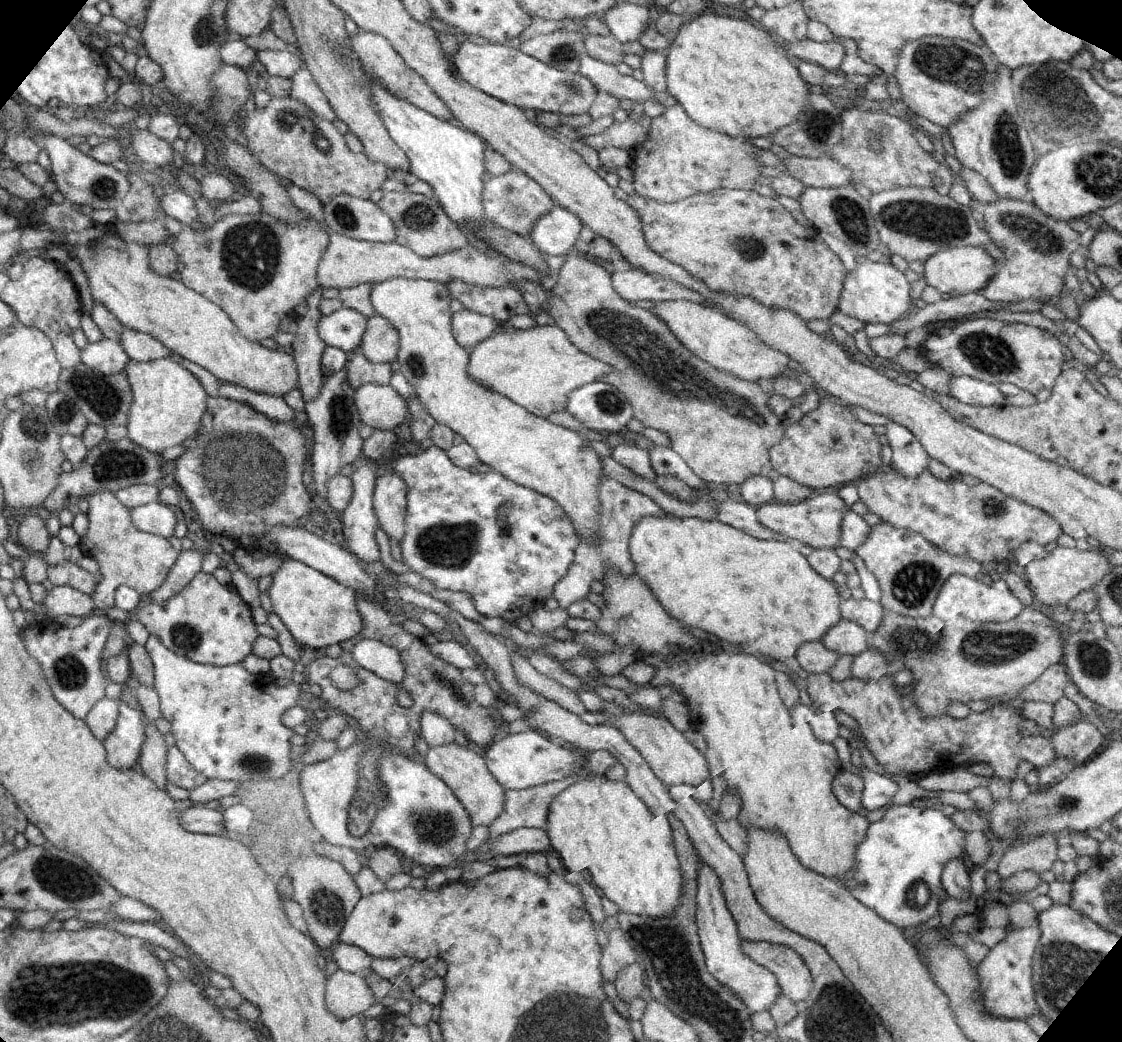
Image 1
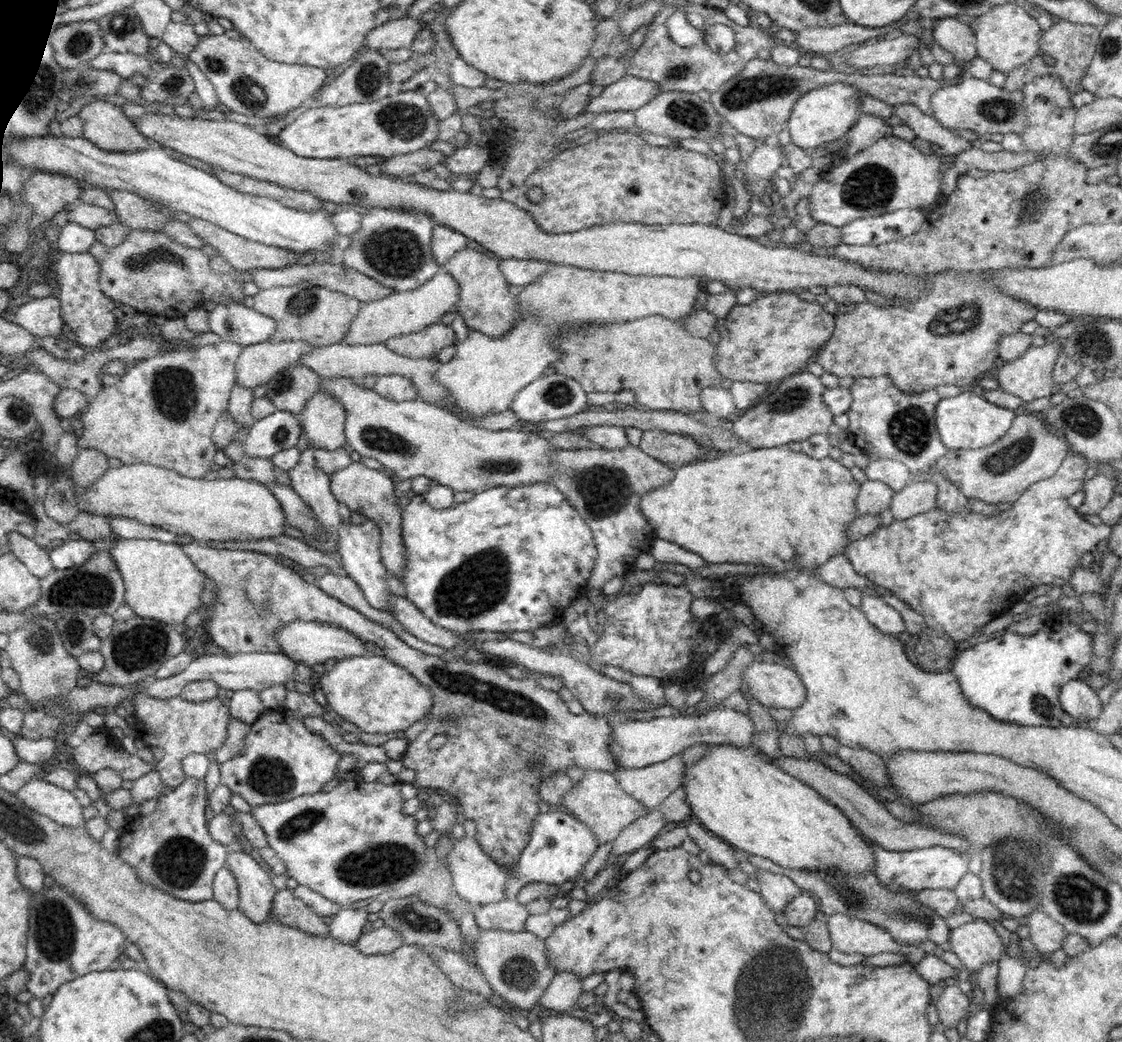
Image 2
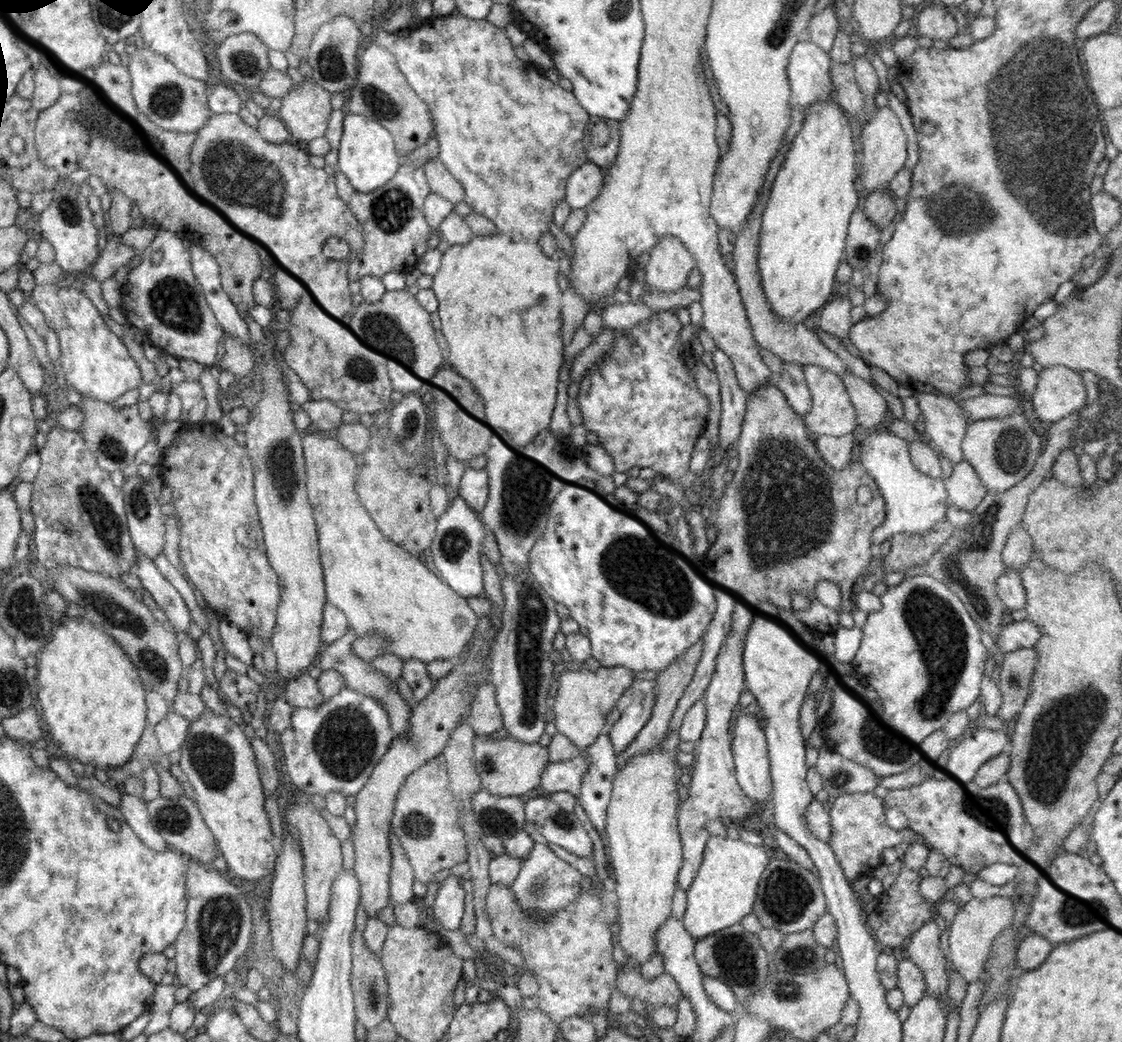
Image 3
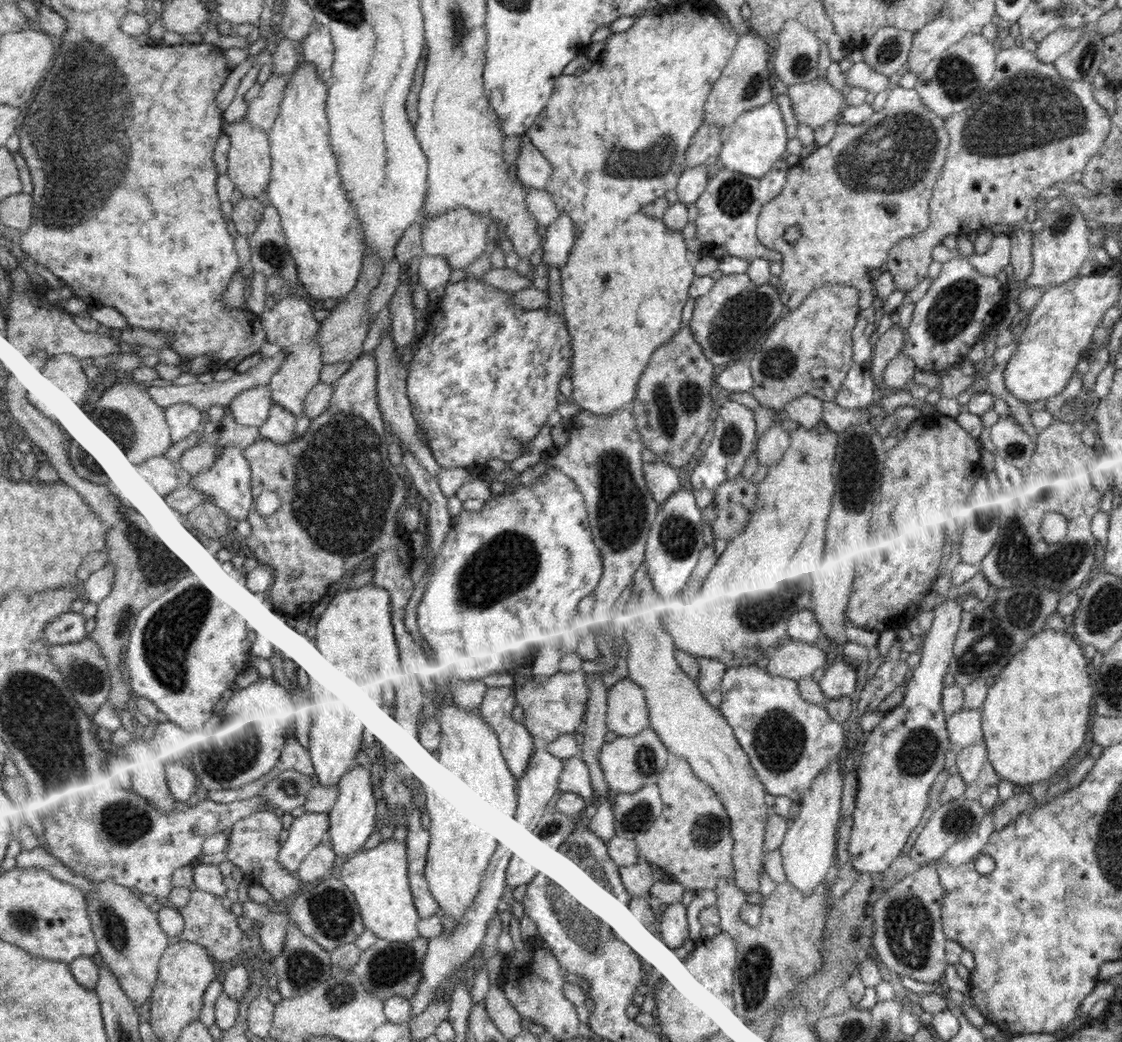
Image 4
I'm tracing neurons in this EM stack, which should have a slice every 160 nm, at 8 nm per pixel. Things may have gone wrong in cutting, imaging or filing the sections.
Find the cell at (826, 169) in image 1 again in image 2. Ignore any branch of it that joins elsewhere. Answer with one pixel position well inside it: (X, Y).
(629, 94)

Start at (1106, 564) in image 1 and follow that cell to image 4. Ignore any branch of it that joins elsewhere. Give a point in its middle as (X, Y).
(815, 102)

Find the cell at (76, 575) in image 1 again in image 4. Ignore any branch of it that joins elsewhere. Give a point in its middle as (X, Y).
(205, 922)

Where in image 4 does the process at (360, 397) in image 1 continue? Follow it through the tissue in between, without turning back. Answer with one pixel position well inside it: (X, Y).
(554, 708)

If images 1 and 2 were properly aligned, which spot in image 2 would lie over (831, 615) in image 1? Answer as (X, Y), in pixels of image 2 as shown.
(850, 487)

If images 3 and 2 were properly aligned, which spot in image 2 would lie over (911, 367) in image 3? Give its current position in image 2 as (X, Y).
(629, 902)

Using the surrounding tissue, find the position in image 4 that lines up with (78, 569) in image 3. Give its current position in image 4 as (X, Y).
(1049, 567)

